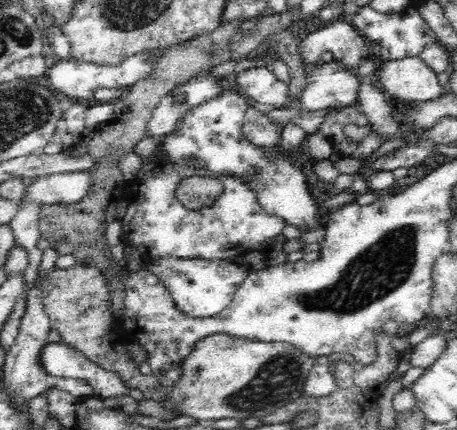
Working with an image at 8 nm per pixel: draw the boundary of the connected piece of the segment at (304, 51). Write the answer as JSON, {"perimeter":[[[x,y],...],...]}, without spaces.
{"perimeter":[[[345,16],[299,39],[298,50],[306,66],[320,62],[319,57],[327,50],[333,53],[334,59],[342,60],[344,66],[352,70],[358,70],[366,60],[380,63],[377,54],[368,48],[364,33],[358,31],[352,20]]]}

